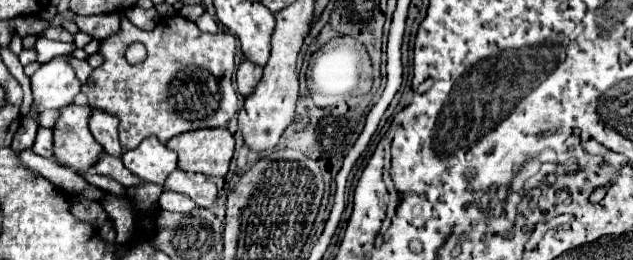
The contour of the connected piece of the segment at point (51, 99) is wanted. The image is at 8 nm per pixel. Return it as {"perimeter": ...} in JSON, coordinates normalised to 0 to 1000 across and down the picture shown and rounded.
{"perimeter":[[[85,219],[76,242],[70,242],[47,296],[47,312],[51,312],[54,404],[63,427],[98,419],[114,404],[130,327],[117,265],[101,235],[101,219]]]}

